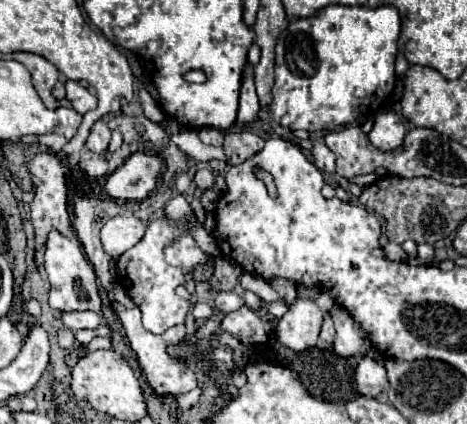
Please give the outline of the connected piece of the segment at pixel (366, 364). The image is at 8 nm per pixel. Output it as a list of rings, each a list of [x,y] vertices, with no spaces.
[[[358,355],[358,367],[354,373],[356,379],[356,391],[364,397],[376,397],[378,393],[384,391],[384,385],[388,387],[388,379],[386,379],[386,369],[382,363],[378,363],[376,359],[368,357],[368,355]]]

